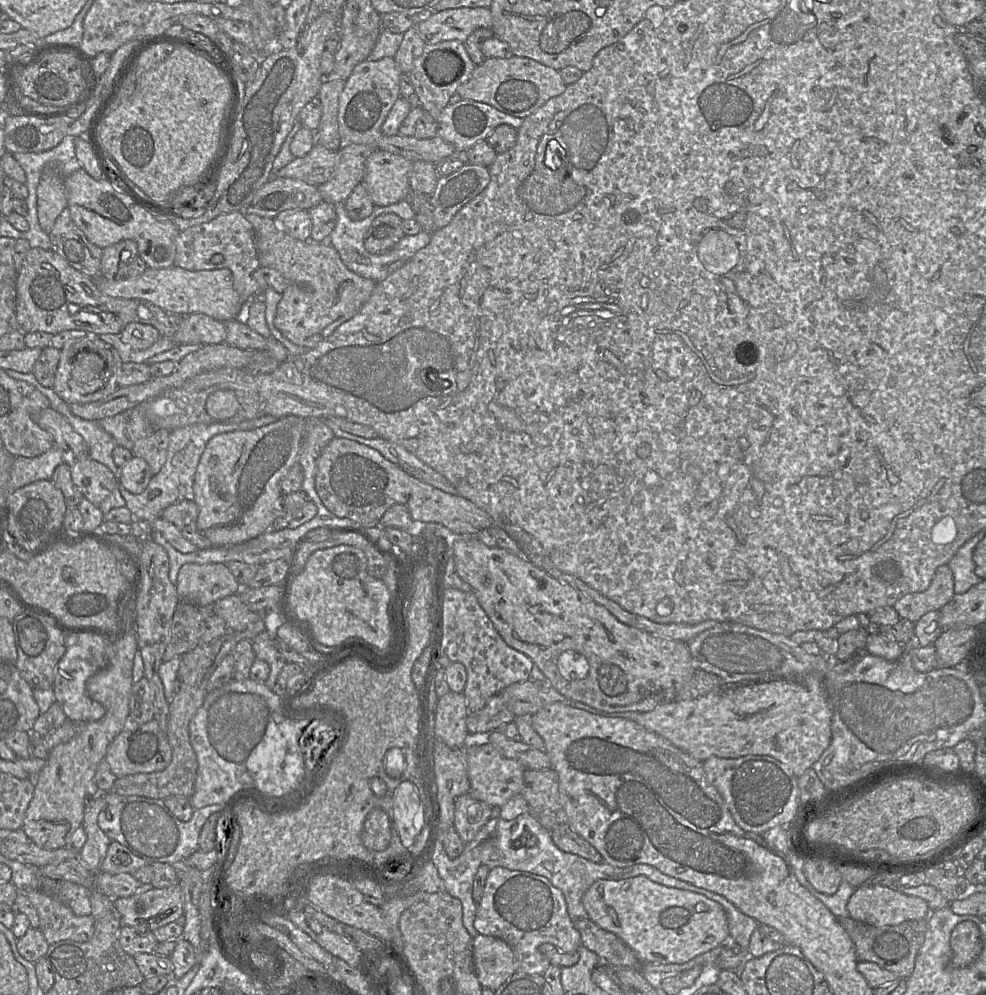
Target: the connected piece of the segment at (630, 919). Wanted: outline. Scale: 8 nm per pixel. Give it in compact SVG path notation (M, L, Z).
M646 876L622 880L596 880L582 896L588 918L602 929L621 938L642 963L681 964L717 947L729 936L724 908L699 893L667 887Z

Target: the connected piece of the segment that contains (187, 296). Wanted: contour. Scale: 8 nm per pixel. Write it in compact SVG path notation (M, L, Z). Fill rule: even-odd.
M177 266L153 269L147 268L137 277L96 280L98 289L113 298L141 299L151 302L174 316L202 313L216 320L226 322L242 317L247 303L243 303L233 287L233 274L227 268L190 271Z

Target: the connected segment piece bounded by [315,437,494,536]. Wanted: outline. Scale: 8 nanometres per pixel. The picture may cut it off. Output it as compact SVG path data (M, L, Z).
M334 437L317 460L316 491L325 507L338 518L347 518L370 528L379 526L385 512L395 504L405 505L414 521L439 523L454 535L474 535L494 524L492 517L460 496L448 494L407 474L378 450L354 440Z

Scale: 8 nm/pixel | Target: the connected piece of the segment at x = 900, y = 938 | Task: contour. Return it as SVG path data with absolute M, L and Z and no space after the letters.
M837 918L854 944L858 962L873 962L880 967L908 979L915 966L916 956L924 942L927 931L927 920L911 920L899 925L875 927L852 919Z

